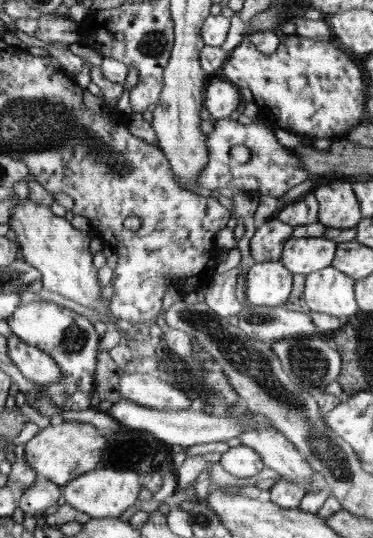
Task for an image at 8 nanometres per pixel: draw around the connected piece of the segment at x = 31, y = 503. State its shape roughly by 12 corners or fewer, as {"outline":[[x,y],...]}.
{"outline":[[39,477],[18,507],[34,516],[60,499],[60,487]]}

